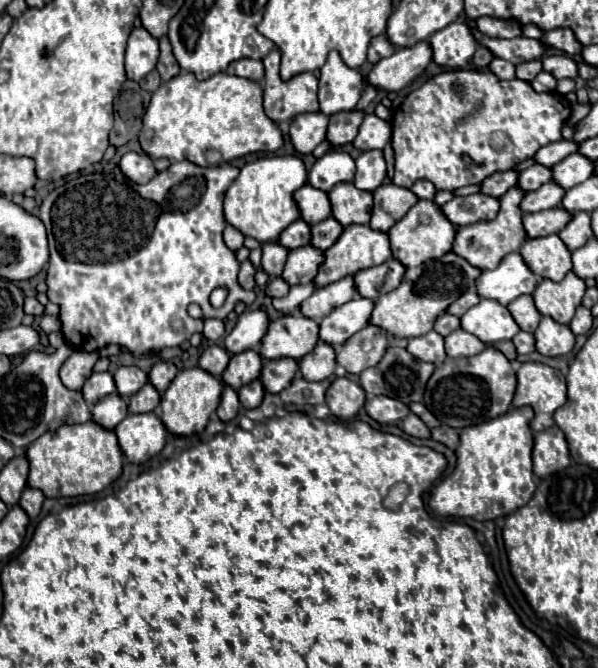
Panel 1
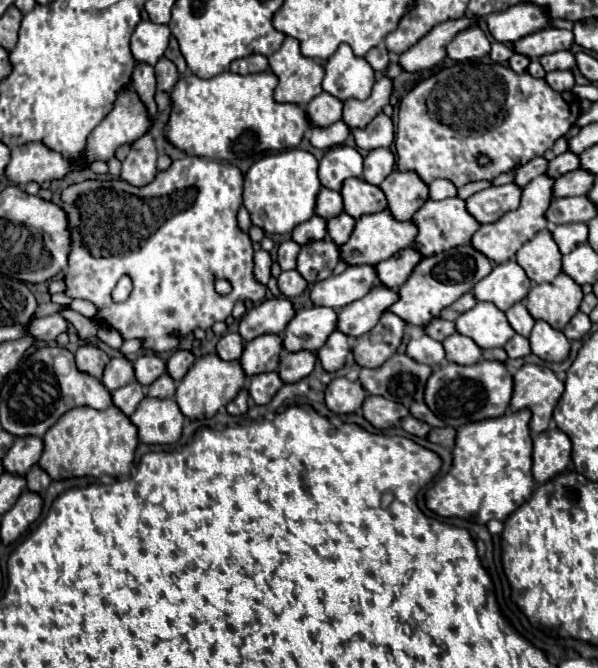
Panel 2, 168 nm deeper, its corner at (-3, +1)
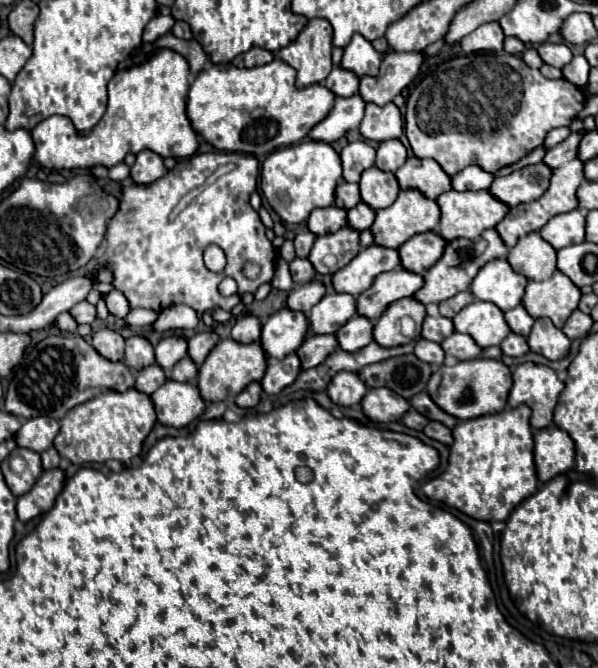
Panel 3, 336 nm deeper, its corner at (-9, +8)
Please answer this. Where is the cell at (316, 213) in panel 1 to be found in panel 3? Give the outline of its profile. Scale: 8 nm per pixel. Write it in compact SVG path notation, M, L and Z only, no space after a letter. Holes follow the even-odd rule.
M340 182L336 188L336 206L350 210L360 202L360 186L350 184L350 182Z

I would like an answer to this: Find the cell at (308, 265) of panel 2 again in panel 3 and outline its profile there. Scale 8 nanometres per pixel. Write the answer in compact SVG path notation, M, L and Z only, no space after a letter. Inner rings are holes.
M344 226L342 230L334 232L334 234L324 234L324 236L318 236L318 240L314 242L312 246L312 252L308 256L308 260L312 262L314 270L318 274L332 274L340 268L344 268L358 252L360 252L360 240L358 240L360 232L350 228L350 226ZM332 254L336 256L336 266L330 268L324 264L324 258Z

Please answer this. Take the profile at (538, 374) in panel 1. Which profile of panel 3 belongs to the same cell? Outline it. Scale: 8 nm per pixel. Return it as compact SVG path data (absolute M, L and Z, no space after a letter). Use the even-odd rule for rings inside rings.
M520 364L512 372L512 390L508 394L508 404L520 406L526 404L532 410L530 426L540 430L552 424L552 412L558 402L558 396L564 384L558 380L556 372L540 364Z

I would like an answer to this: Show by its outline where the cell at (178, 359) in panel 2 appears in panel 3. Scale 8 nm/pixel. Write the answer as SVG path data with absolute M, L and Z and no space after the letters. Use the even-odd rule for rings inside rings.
M200 332L188 340L188 356L198 362L198 366L206 360L210 350L216 346L220 336L216 332Z

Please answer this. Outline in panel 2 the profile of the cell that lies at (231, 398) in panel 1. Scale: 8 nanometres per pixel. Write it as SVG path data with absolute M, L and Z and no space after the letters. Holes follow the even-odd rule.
M240 389L238 395L226 405L226 411L230 415L242 415L242 413L246 413L246 409L248 409L248 391Z

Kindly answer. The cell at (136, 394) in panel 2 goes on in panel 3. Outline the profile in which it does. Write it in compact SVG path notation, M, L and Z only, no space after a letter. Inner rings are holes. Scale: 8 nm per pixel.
M150 364L146 368L142 368L140 372L136 372L136 388L140 392L152 394L154 390L158 390L162 384L166 382L166 372L162 366L158 364Z

